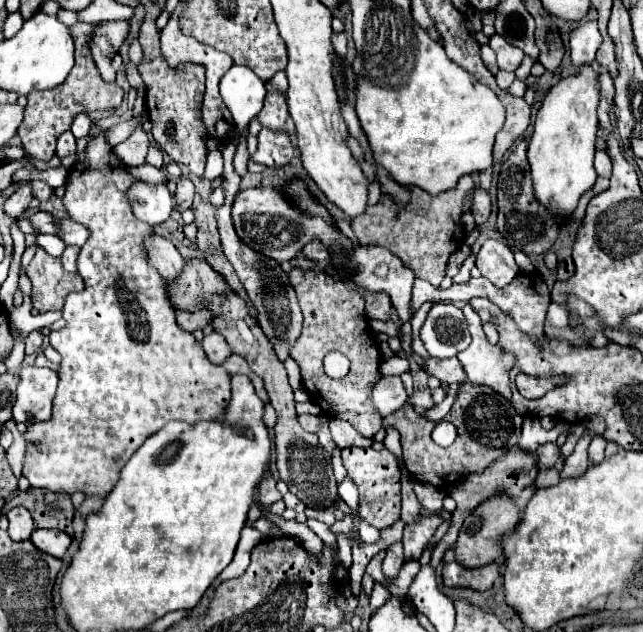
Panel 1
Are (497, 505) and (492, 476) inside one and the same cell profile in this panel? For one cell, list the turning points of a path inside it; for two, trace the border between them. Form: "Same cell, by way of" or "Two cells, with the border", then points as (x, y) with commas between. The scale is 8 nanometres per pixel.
Two cells, with the border (455, 545), (464, 520), (481, 504), (481, 501), (495, 496), (495, 493), (506, 493), (506, 496), (515, 498)

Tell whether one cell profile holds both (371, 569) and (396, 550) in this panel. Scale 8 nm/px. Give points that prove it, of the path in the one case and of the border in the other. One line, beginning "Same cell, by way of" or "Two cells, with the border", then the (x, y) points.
Two cells, with the border (385, 551), (385, 559), (383, 561), (382, 569), (387, 581)

